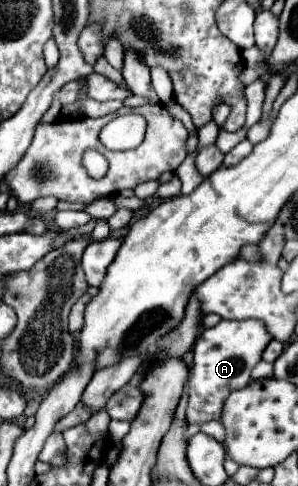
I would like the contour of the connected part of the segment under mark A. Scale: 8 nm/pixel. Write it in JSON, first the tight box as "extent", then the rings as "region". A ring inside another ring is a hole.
{"extent":[187,321,271,423],"region":[[[219,321],[211,329],[203,329],[193,347],[193,373],[189,379],[189,403],[187,423],[205,423],[219,419],[227,393],[245,387],[251,381],[251,369],[261,359],[263,349],[271,341],[271,333],[263,321]]]}

